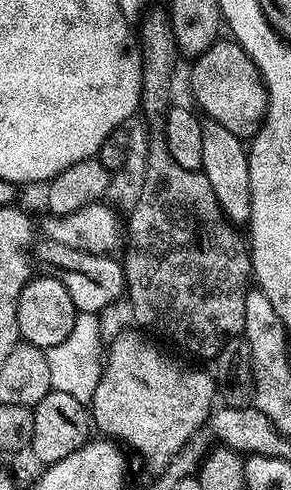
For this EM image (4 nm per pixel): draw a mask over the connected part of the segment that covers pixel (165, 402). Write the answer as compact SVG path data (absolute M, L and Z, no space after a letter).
M133 329L116 335L111 342L109 339L100 384L96 384L94 398L88 406L92 411L93 425L97 429L99 426L106 433L103 435L127 447L130 445L146 461L148 469L161 472L187 442L197 435L194 433L209 423L210 415L216 406L214 376L209 369L197 370L194 366L185 366L184 363L177 362L172 355L165 354L156 343L149 342L142 335L145 333L141 329Z

